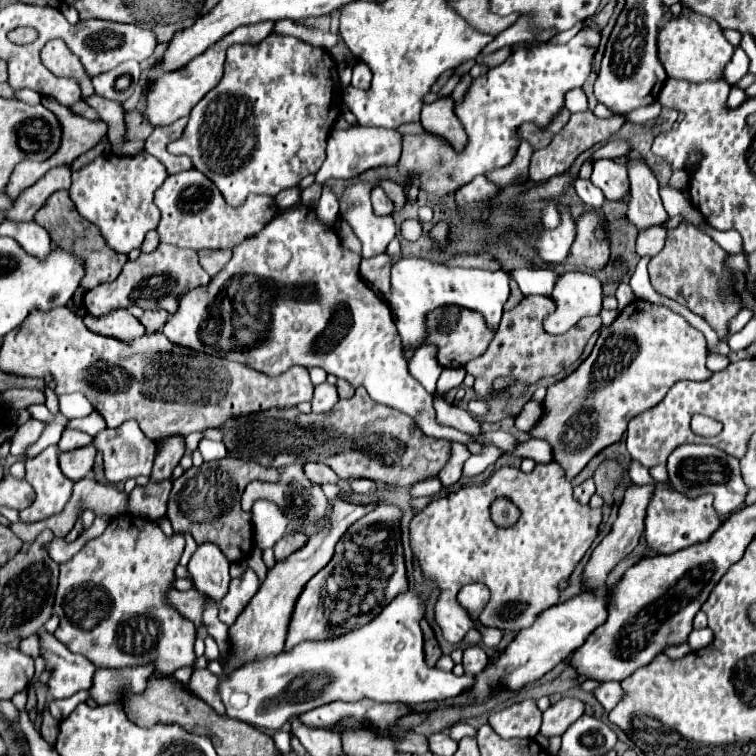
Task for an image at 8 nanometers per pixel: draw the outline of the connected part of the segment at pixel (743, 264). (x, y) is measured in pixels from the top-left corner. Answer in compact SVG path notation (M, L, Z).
M737 254L737 256L729 256L727 260L727 266L733 270L733 272L739 272L739 274L747 274L747 260L743 254Z

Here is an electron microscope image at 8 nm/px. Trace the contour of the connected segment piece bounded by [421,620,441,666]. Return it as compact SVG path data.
M421 620L421 628L423 628L423 634L425 634L425 656L427 656L427 664L429 666L435 666L437 660L441 658L441 648L439 648L437 638L435 638L435 632L429 626L427 620Z

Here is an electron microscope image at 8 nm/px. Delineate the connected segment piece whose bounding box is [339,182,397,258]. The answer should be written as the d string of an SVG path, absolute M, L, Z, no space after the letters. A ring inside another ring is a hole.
M365 182L349 184L339 198L339 214L363 244L363 258L383 254L395 238L397 228L392 216L377 216L371 208L372 188Z

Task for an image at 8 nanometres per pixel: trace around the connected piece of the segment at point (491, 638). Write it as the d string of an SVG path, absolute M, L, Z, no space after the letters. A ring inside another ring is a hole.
M477 628L481 634L483 634L483 644L489 646L489 648L497 648L501 638L503 638L503 632L501 630L491 630L491 628Z

